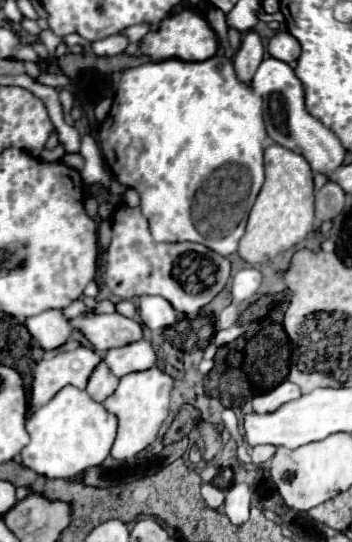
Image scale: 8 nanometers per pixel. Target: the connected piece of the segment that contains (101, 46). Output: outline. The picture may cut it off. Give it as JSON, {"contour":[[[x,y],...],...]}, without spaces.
{"contour":[[[111,35],[103,41],[95,41],[93,43],[93,53],[103,57],[103,55],[119,55],[125,51],[125,47],[129,45],[129,39],[125,35]]]}

